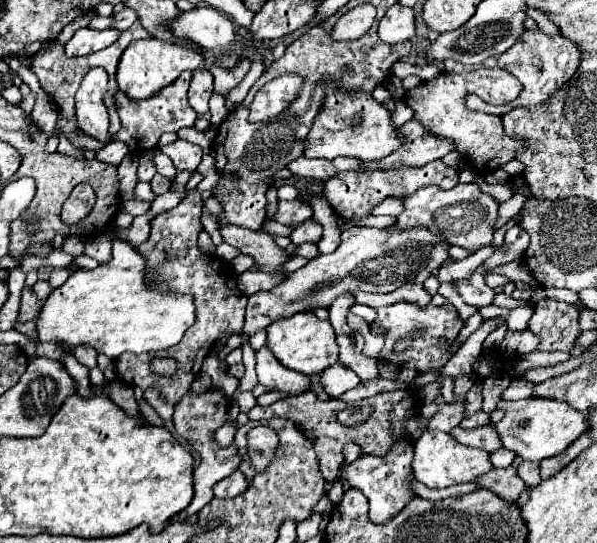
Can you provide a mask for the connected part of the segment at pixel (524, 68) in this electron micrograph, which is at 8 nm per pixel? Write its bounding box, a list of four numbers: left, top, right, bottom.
[465,28,581,116]

